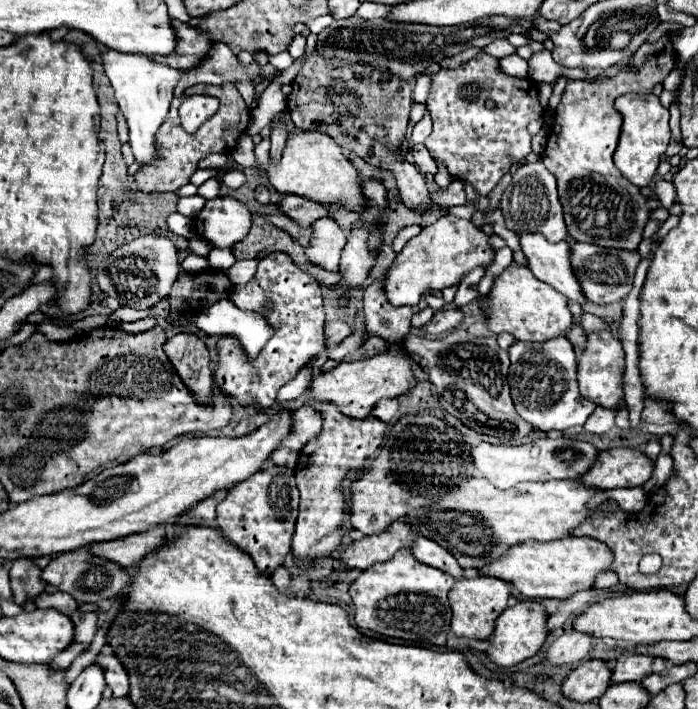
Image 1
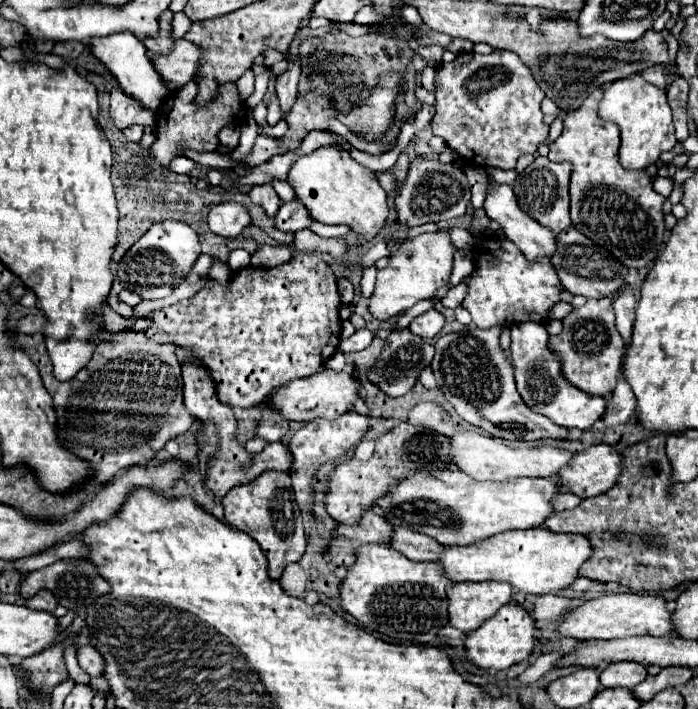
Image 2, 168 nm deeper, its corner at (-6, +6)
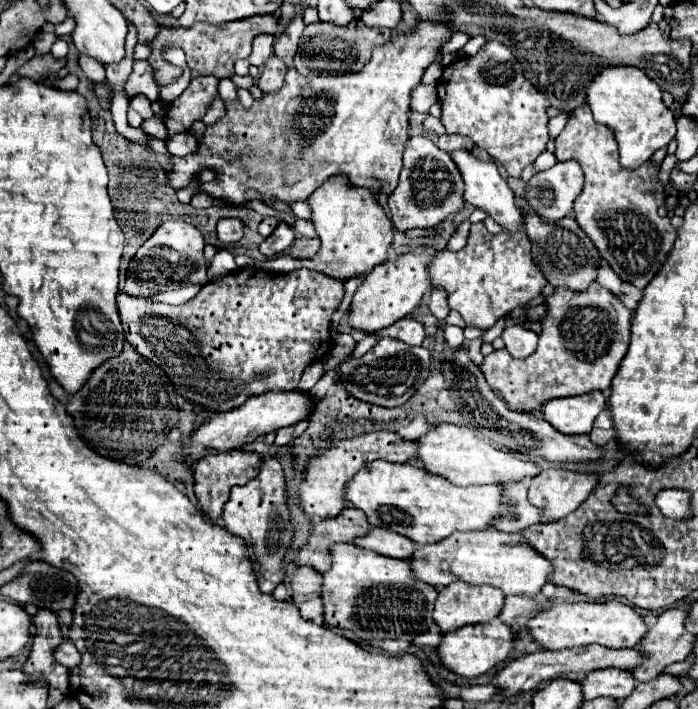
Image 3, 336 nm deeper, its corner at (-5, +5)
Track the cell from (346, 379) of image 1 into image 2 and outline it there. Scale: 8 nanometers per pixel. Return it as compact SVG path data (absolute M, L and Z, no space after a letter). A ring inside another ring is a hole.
M325 368L317 374L311 374L307 378L299 378L299 380L291 380L285 386L281 386L277 392L271 394L271 402L287 420L313 420L317 416L321 418L339 418L341 414L345 414L347 410L353 410L353 400L359 398L359 390L361 390L361 382L355 376L353 368L345 368L341 372Z

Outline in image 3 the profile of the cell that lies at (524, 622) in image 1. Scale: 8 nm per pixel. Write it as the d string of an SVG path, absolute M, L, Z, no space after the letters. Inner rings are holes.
M500 619L488 621L484 625L466 625L462 629L444 633L438 647L436 647L436 655L440 657L442 665L460 675L460 677L478 677L484 675L486 671L490 671L494 665L506 661L506 657L510 655L514 645L514 633L508 625L504 625Z

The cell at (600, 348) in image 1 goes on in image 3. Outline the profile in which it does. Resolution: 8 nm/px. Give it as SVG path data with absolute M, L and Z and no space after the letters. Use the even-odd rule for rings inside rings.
M598 281L586 291L556 287L554 293L546 297L546 309L546 317L540 319L542 335L538 349L530 357L514 359L506 349L496 349L486 355L480 365L490 389L514 411L540 413L542 405L550 399L608 389L628 351L630 309Z

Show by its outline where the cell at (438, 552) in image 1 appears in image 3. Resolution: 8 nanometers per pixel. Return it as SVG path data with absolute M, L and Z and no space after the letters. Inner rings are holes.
M372 527L370 533L366 533L366 537L360 537L358 541L354 541L354 545L376 551L386 557L394 557L394 559L408 559L414 551L414 541L410 541L386 527Z

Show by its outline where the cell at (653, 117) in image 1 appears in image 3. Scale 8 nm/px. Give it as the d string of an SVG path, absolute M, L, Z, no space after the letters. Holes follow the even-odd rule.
M614 65L602 69L598 77L586 89L586 101L594 113L594 119L616 133L620 147L620 165L626 169L636 169L650 161L654 151L666 147L676 135L674 113L664 105L660 87L646 77L638 67Z

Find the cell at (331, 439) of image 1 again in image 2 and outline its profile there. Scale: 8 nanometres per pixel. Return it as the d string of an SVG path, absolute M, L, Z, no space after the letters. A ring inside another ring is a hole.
M355 410L345 412L343 416L335 418L335 420L327 420L327 418L315 418L311 422L307 422L301 430L297 430L289 442L289 450L293 454L293 466L289 470L291 480L293 480L293 490L295 490L295 500L299 504L301 510L311 512L313 504L315 504L315 492L313 492L313 478L315 472L329 460L339 460L345 454L349 454L349 450L369 432L371 428L371 416L367 414L357 414Z

